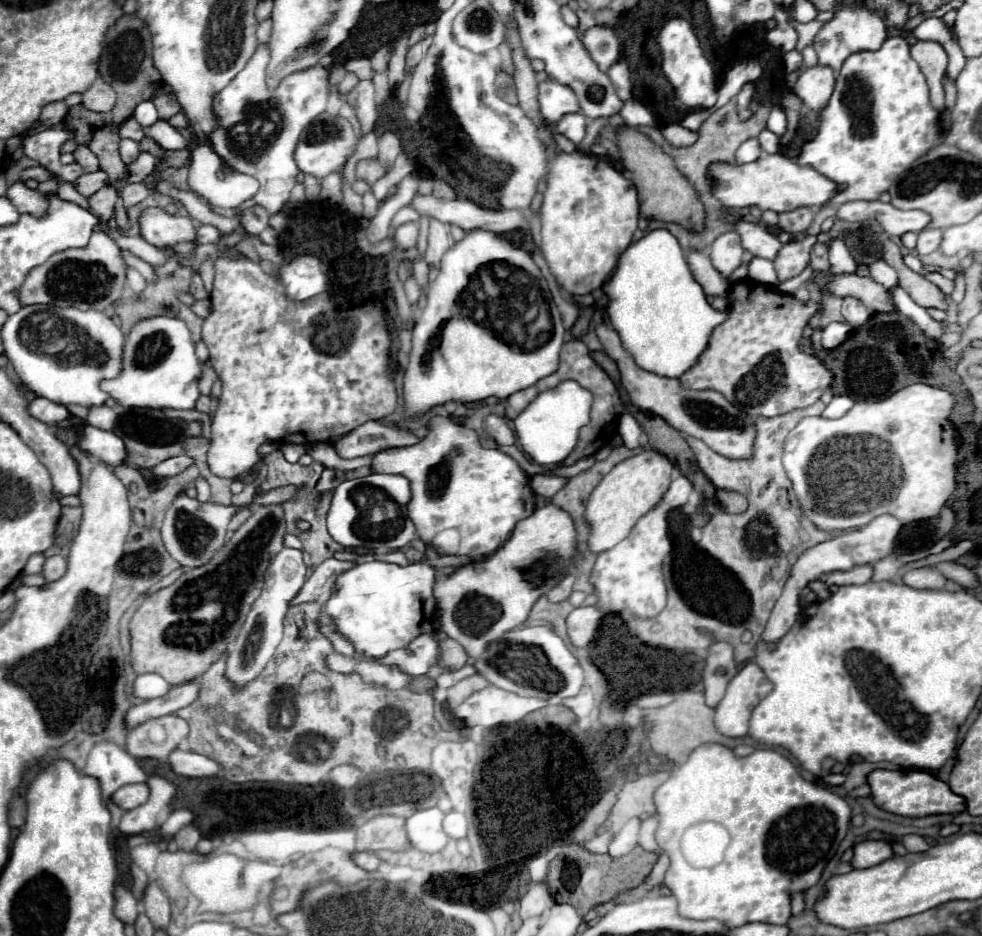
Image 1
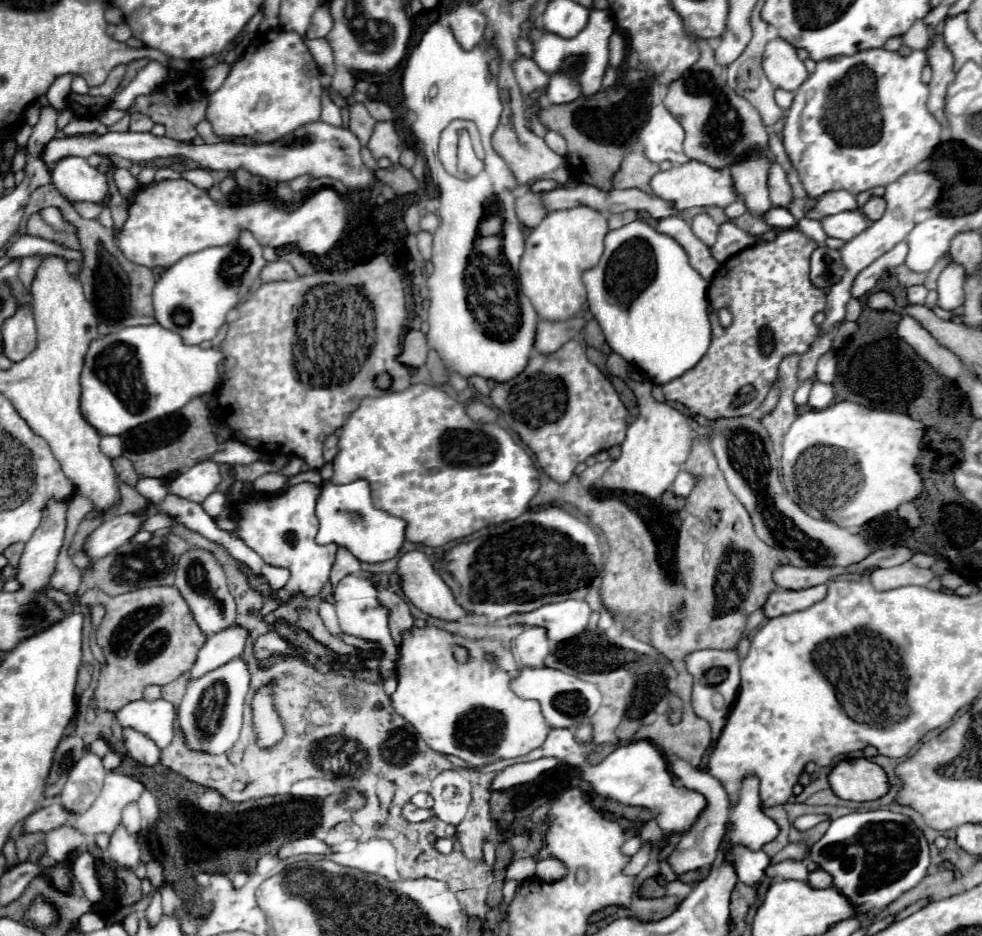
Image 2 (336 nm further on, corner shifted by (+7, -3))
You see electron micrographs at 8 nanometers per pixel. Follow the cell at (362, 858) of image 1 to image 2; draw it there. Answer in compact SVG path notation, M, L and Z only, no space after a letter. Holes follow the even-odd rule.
M306 836L306 838L298 838L292 842L286 842L280 850L278 850L278 858L288 858L288 856L298 856L298 854L330 854L330 848L314 838L314 836Z

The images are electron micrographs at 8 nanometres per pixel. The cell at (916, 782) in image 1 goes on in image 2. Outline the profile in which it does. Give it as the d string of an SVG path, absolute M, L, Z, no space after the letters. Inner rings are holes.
M866 758L838 762L830 770L828 782L832 792L842 800L866 802L876 800L888 792L886 772Z

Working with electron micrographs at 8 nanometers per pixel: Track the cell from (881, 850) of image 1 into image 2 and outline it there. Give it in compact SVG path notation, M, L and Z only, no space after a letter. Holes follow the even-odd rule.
M814 870L810 876L808 876L808 886L812 886L812 888L818 888L818 890L822 890L822 888L828 888L832 884L832 878L830 878L830 874L828 872L824 872L824 870Z

